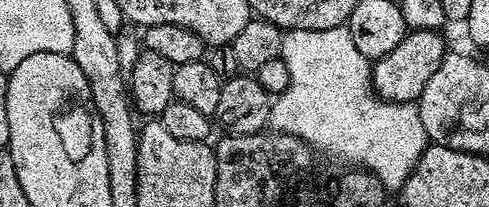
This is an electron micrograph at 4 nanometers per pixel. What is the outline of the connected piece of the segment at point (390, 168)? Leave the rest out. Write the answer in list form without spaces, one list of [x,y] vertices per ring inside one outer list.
[[[339,25],[326,31],[287,30],[284,33],[282,56],[286,71],[290,71],[290,87],[286,87],[286,91],[273,100],[271,128],[288,133],[291,137],[301,137],[317,150],[341,153],[348,160],[345,162],[359,163],[373,173],[385,190],[403,189],[406,179],[430,144],[422,127],[419,108],[406,101],[384,101],[376,96],[372,88],[372,65],[369,58],[354,47],[354,39],[350,39],[348,28]]]

